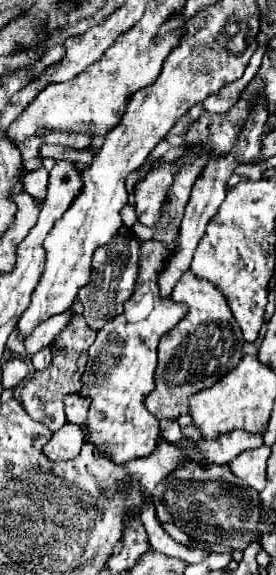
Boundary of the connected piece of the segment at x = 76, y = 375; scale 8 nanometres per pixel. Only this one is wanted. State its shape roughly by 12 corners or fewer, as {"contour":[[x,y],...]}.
{"contour":[[81,314],[53,340],[53,360],[21,388],[25,412],[49,430],[81,390],[95,330]]}

